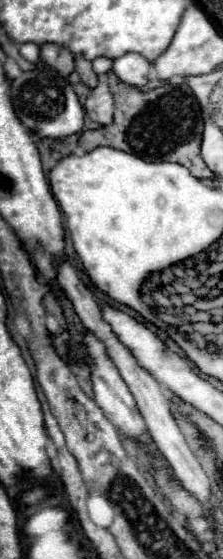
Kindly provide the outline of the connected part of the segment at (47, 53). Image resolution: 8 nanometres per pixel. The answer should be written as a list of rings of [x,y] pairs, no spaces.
[[[43,43],[41,45],[41,61],[51,65],[59,75],[67,77],[75,69],[73,53],[57,43]]]

